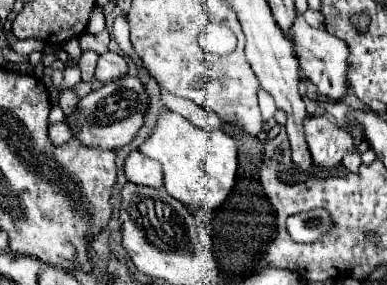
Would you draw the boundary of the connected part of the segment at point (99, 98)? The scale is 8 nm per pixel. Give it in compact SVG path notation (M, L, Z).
M138 77L116 79L102 85L98 91L82 97L72 115L66 117L66 125L72 129L72 137L84 147L98 147L102 151L116 149L132 141L132 137L142 127L142 117L146 113L148 99Z

